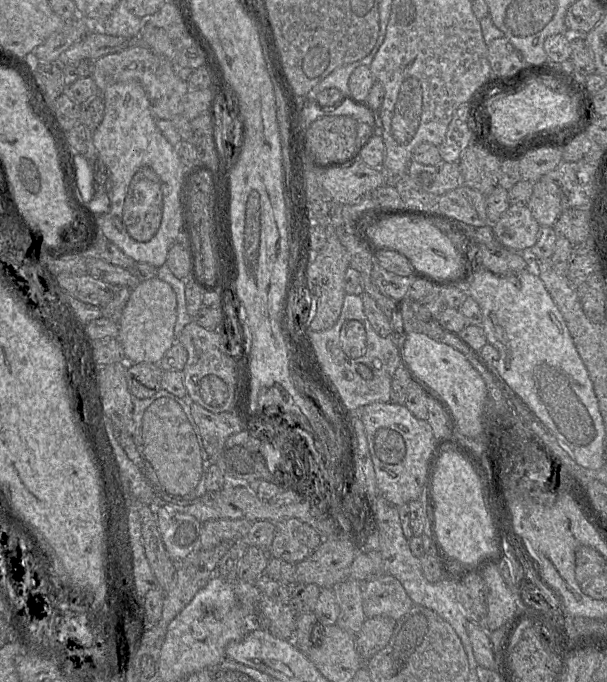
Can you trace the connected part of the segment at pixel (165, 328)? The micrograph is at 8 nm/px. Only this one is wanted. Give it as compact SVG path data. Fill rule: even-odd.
M154 277L131 287L130 297L118 323L117 338L122 345L125 362L158 364L175 342L176 319L176 294L167 282Z

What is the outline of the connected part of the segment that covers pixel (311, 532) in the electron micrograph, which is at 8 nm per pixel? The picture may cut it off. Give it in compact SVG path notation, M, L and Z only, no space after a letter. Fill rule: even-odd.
M296 518L275 524L275 536L268 550L271 558L297 564L309 557L323 541L314 528Z

